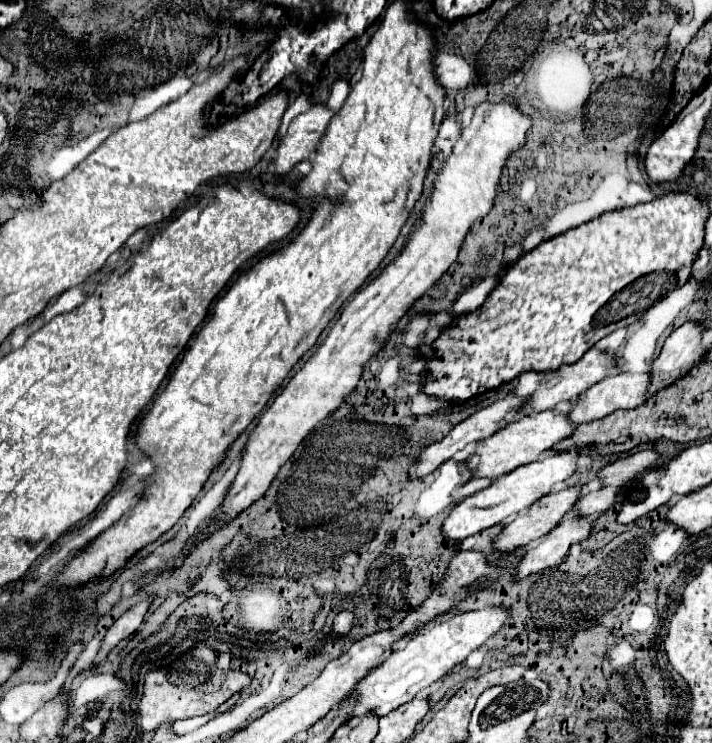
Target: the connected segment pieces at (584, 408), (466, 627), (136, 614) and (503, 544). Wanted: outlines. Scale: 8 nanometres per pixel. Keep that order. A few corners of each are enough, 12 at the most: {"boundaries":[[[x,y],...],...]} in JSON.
{"boundaries":[[[622,371],[578,397],[580,425],[648,399],[650,373]],[[458,613],[396,647],[350,693],[382,717],[464,663],[508,619]],[[148,603],[128,609],[108,629],[94,665],[106,661],[118,641],[136,633]],[[584,485],[536,501],[506,523],[494,547],[514,551],[552,531]]]}

